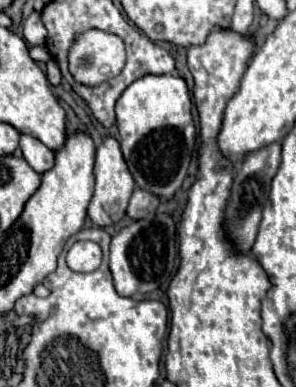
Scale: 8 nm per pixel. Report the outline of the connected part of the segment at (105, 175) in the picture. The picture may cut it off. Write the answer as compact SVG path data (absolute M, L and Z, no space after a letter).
M112 135L106 137L100 143L100 147L96 149L94 175L96 175L96 189L94 189L90 207L88 207L88 215L96 225L108 227L124 217L126 207L128 207L128 199L134 191L134 177L130 175L130 169L126 167L126 161L122 157L122 149L120 149L120 143L116 137L112 137Z

